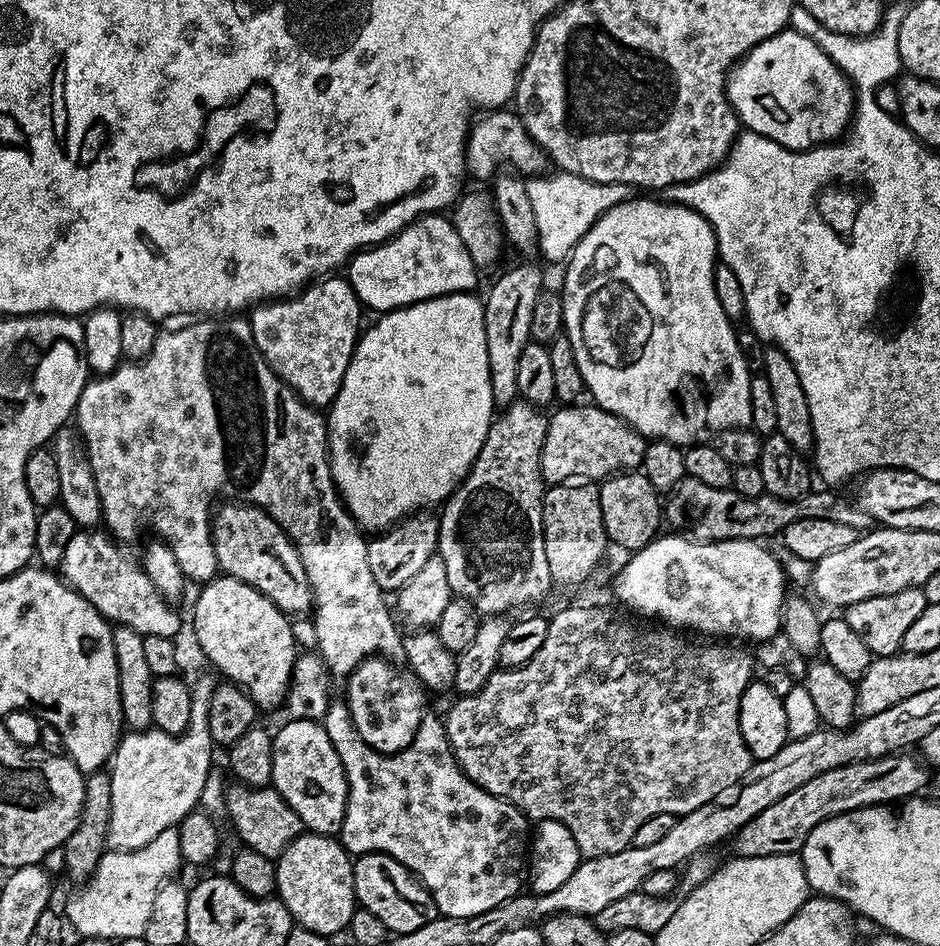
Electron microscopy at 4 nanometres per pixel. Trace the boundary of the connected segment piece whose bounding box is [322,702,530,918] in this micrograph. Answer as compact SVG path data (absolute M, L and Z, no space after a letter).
M344 702L329 703L322 723L326 734L330 734L330 742L334 742L334 750L338 750L348 783L346 814L338 833L346 851L353 857L365 856L367 852L384 852L405 864L432 895L441 916L470 918L521 895L520 879L523 876L525 879L526 857L530 852L529 817L509 800L479 788L462 771L439 715L424 714L411 747L392 755L376 752L359 736Z

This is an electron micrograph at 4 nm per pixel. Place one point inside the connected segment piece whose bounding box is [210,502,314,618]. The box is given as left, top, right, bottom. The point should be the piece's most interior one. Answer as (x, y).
(248, 544)

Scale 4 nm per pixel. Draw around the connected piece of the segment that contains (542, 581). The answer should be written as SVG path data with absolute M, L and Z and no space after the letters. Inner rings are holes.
M513 402L503 409L504 412L493 419L492 425L488 427L488 437L482 446L482 450L476 455L476 461L473 462L472 468L468 471L464 481L459 488L448 497L439 513L440 522L440 546L438 555L446 566L447 581L450 590L460 598L471 600L477 613L481 617L501 616L508 614L511 608L520 608L523 604L536 604L551 588L554 588L554 581L550 574L550 566L546 566L546 546L544 545L544 527L542 526L542 506L544 505L544 493L546 483L540 472L540 455L543 452L543 443L546 442L549 417L539 408L534 408L530 404L523 402Z

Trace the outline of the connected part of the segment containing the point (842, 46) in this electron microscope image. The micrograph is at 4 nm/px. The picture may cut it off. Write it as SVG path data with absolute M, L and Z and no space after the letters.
M889 3L879 29L871 36L843 36L840 32L827 32L825 28L820 27L814 17L807 14L800 14L800 17L797 15L792 24L795 31L814 34L815 39L822 45L828 57L844 71L845 76L850 78L857 93L872 94L881 84L889 83L901 71L902 65L898 54L898 30L902 18L908 10L907 3L892 5Z

